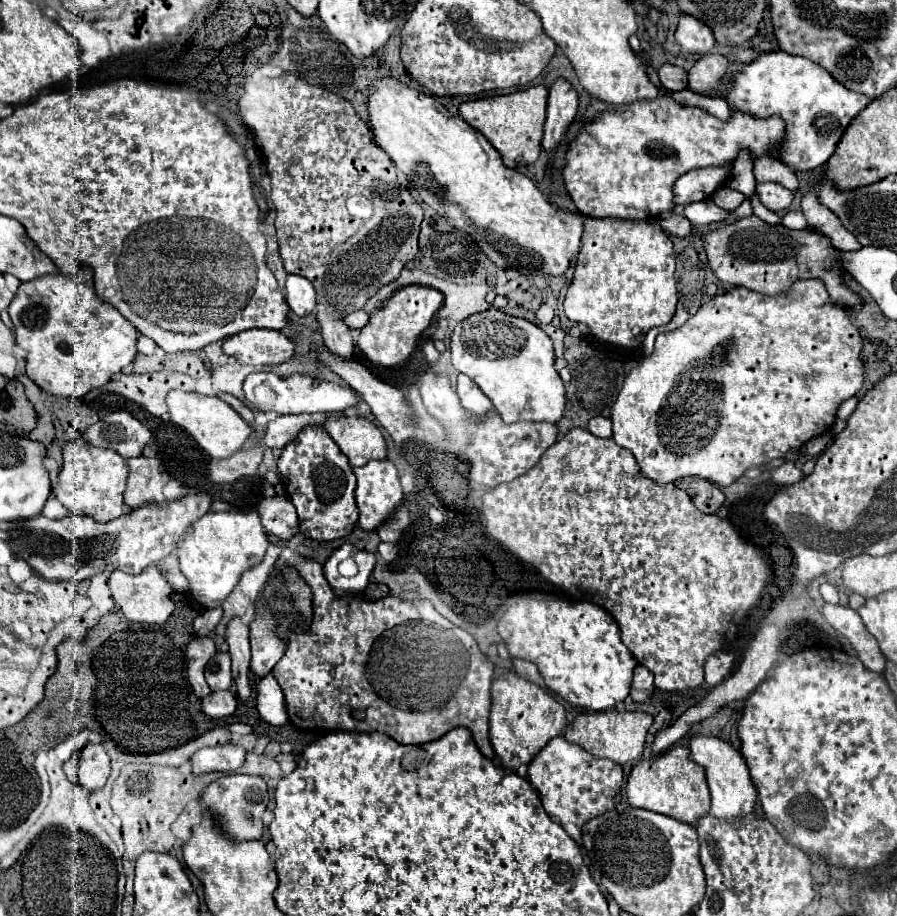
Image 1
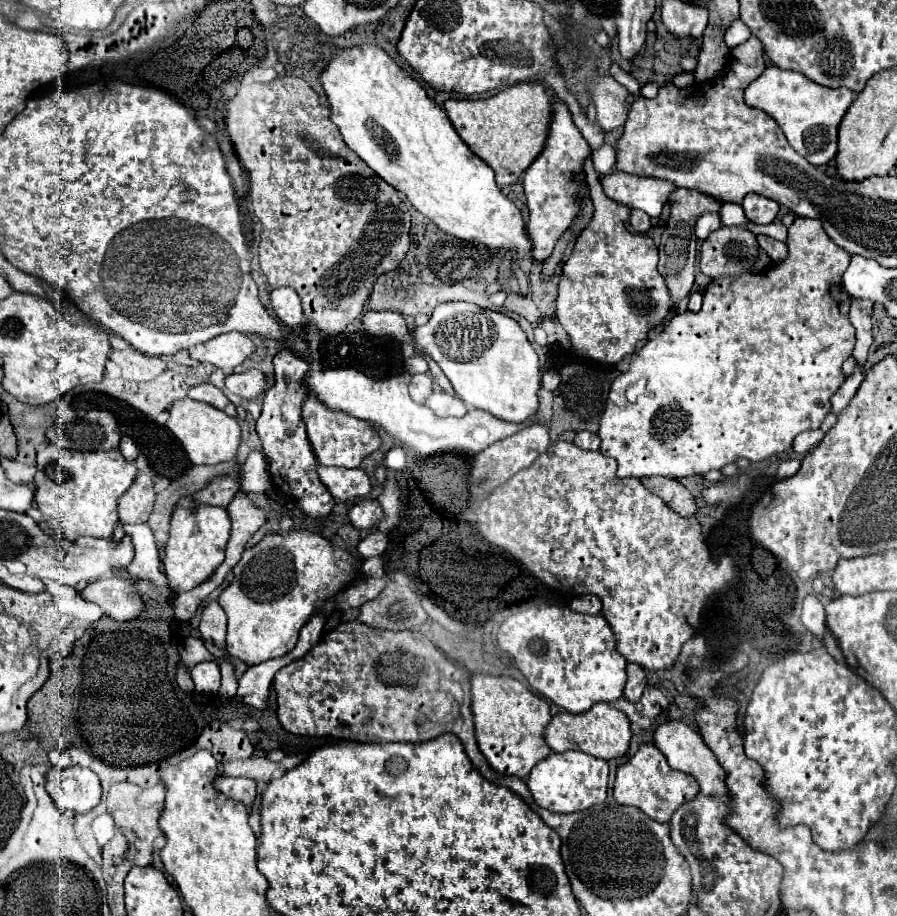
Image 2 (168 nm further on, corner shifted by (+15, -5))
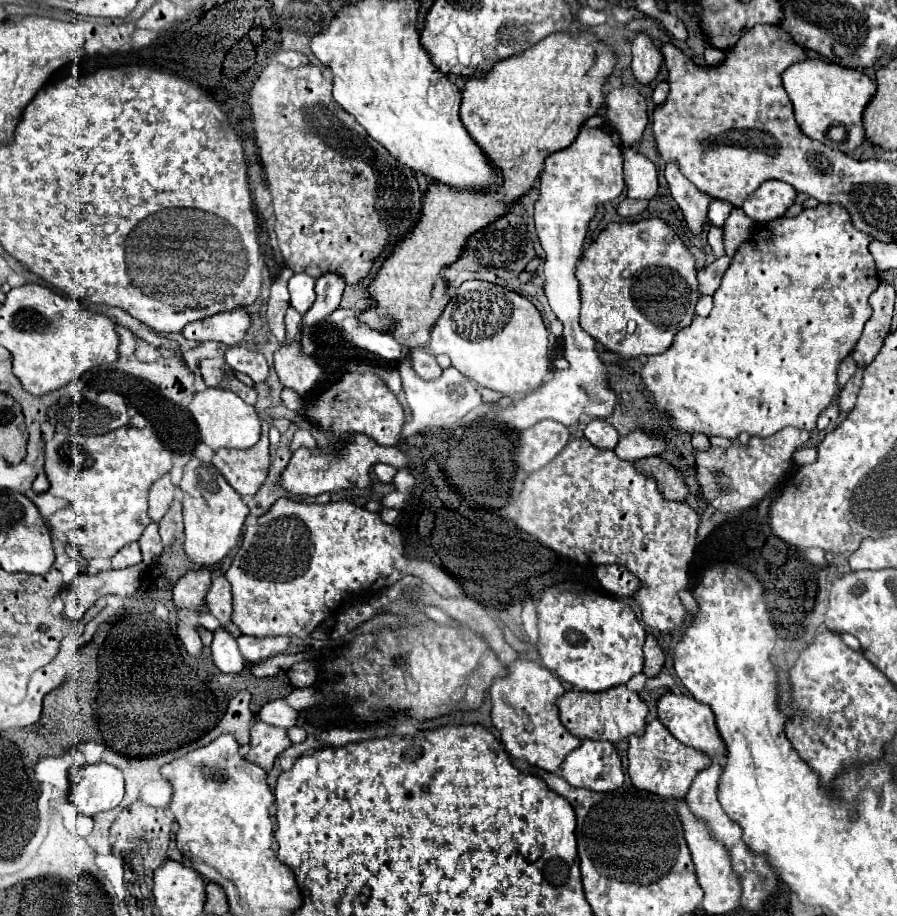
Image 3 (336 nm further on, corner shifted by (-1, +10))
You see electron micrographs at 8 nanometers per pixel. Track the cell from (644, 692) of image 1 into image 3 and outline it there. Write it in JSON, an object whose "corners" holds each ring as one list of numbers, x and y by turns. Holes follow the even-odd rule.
{"corners":[[648,634,644,642,644,674,646,676,656,676,664,666,664,652,658,644,658,640]]}

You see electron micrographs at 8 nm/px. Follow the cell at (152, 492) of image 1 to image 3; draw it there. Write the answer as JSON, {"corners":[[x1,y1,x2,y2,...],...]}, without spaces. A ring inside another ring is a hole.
{"corners":[[162,476,156,484,152,484,148,494,148,516,152,518,152,522,160,522,164,518,172,500,174,500,174,484,170,482,170,476]]}

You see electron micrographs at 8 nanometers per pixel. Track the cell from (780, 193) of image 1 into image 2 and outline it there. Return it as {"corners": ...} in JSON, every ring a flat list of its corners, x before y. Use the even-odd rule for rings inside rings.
{"corners":[[748,193,742,201,742,207,744,207,744,213,748,215,748,219,754,223,772,223,780,209,776,201,762,197,758,193]]}

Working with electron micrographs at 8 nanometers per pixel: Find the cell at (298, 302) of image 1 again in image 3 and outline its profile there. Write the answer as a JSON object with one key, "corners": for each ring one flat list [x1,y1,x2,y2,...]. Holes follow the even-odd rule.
{"corners":[[294,274,288,282,288,292,290,292,290,304,300,312,306,314,314,300,316,300,316,292,314,292,314,278,308,274]]}

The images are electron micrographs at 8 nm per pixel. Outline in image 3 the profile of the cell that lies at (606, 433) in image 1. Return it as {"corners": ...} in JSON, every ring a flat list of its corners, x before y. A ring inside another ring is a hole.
{"corners":[[592,420,590,424,586,424,584,438,592,446,604,448,604,450,614,450,618,444,618,432,606,420]]}

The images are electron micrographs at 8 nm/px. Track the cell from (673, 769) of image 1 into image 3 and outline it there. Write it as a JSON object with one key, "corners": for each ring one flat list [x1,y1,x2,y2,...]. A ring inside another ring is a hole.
{"corners":[[652,720,642,736,628,738,628,774,638,790,662,798,684,798,696,772,708,766,708,756,692,746,676,740,660,720]]}

